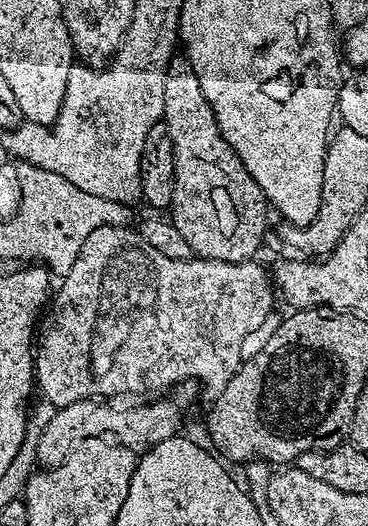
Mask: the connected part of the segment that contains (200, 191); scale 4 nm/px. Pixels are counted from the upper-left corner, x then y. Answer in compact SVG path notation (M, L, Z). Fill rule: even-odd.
M173 58L165 74L165 106L162 123L169 126L169 138L173 138L173 162L175 163L175 189L173 202L169 209L171 223L181 230L185 242L189 242L192 253L204 260L216 260L236 264L242 260L252 259L255 251L265 244L268 235L267 212L269 205L261 186L253 182L249 170L237 158L233 146L225 142L217 126L217 118L197 82L193 66L185 58Z

